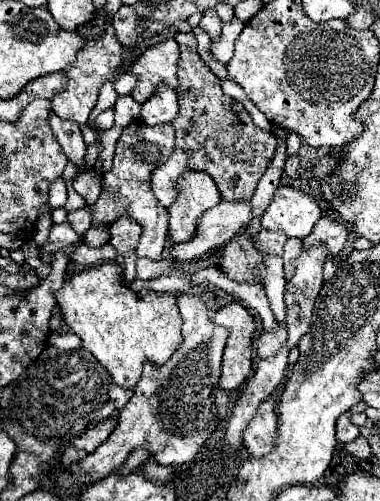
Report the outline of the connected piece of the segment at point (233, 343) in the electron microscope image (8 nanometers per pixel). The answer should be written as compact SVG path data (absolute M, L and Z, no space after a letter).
M228 302L214 312L212 322L230 332L222 356L218 386L222 390L236 390L252 370L252 336L256 330L254 318L240 302Z

